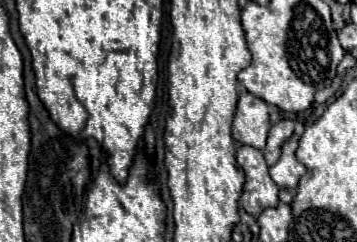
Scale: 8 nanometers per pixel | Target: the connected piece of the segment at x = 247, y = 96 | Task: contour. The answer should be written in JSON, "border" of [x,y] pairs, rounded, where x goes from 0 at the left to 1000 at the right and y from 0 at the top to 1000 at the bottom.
{"border":[[[681,380],[669,397],[669,430],[653,496],[653,570],[669,595],[697,595],[731,620],[742,603],[754,529],[759,504],[754,504],[748,421],[709,397],[703,380]]]}

